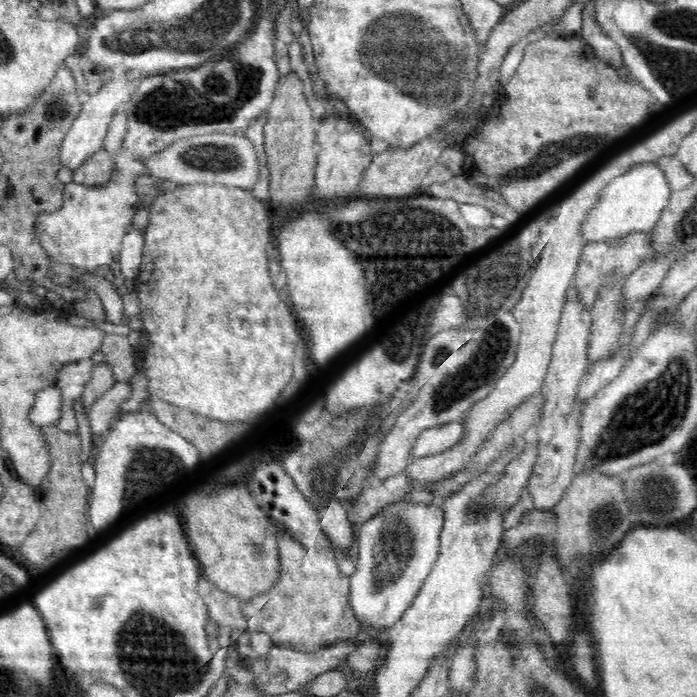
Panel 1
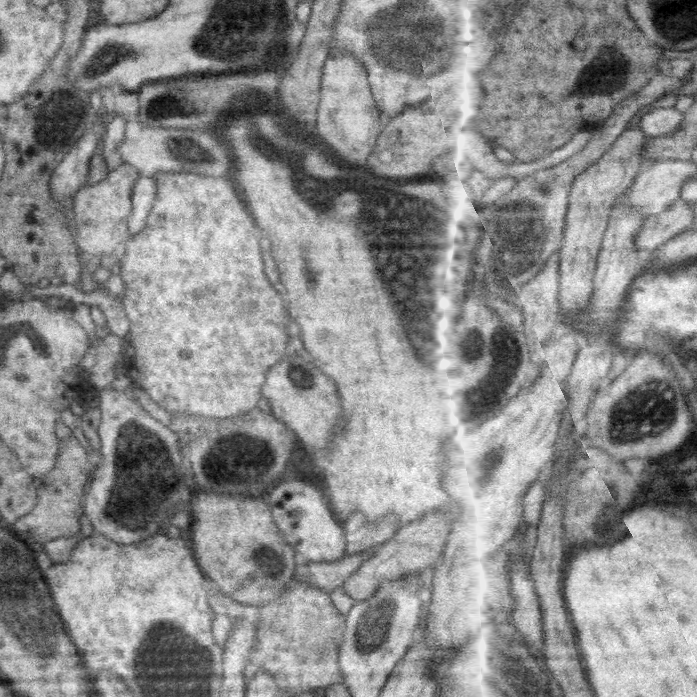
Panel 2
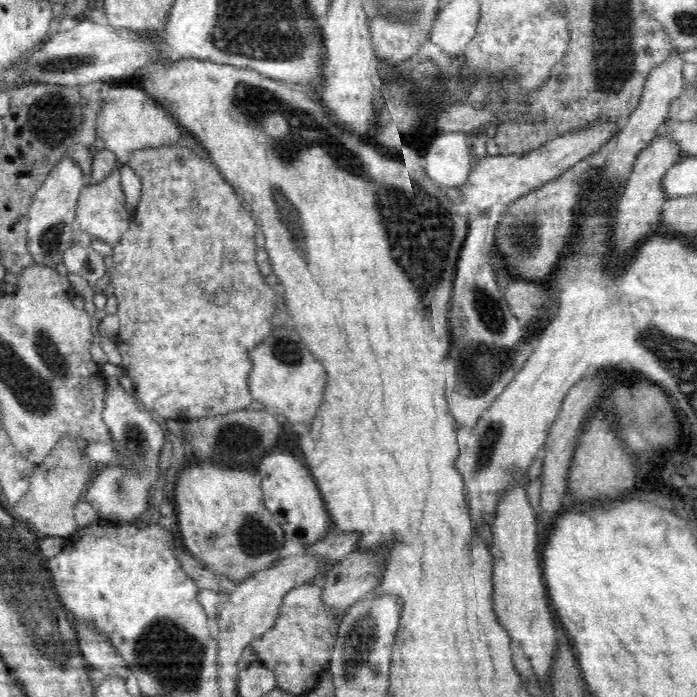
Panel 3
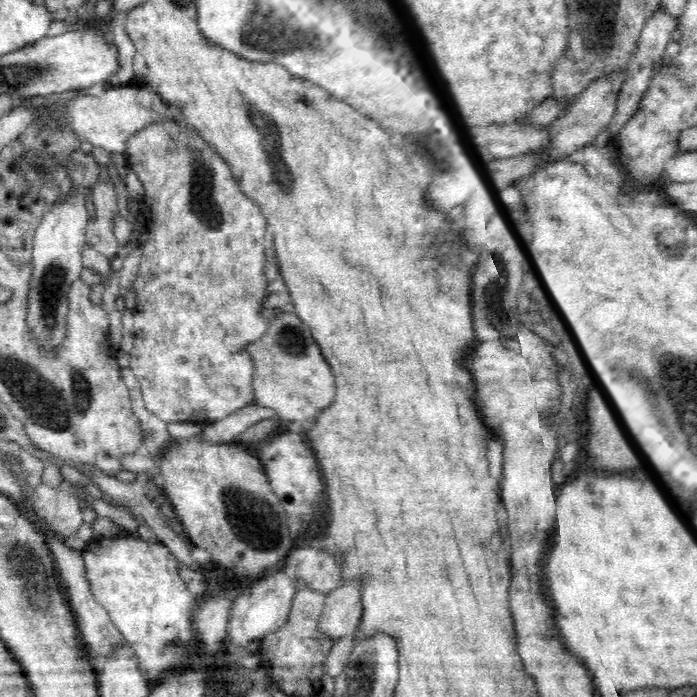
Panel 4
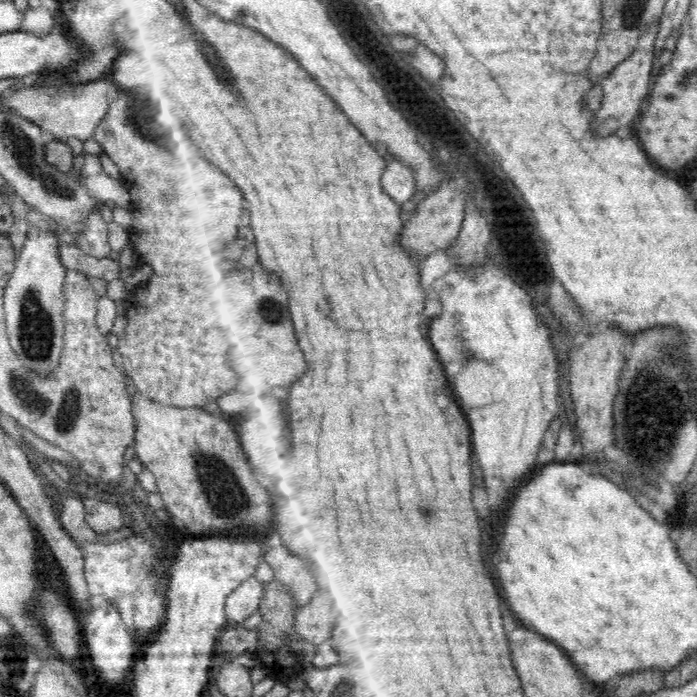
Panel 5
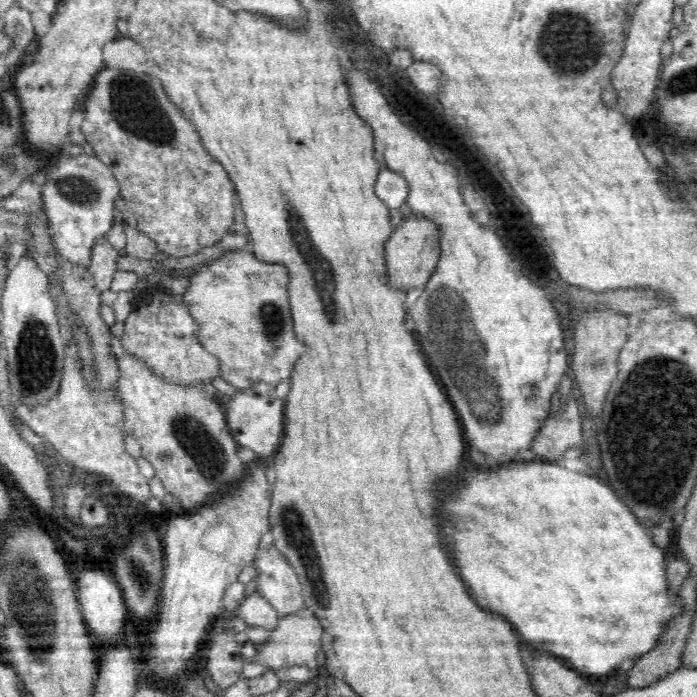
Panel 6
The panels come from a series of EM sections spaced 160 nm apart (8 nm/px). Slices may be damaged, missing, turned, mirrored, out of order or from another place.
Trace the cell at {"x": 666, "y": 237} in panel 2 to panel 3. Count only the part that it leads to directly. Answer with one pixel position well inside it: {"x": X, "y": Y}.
{"x": 683, "y": 216}

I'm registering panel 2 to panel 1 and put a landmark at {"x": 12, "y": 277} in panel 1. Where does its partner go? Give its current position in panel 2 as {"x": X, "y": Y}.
{"x": 17, "y": 277}

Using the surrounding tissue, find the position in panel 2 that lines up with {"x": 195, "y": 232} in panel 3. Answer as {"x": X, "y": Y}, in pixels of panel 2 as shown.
{"x": 197, "y": 240}

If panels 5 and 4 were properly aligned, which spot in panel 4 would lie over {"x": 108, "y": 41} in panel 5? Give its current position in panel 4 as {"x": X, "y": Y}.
{"x": 120, "y": 50}

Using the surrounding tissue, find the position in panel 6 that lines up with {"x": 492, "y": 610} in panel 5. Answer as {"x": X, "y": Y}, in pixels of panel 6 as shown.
{"x": 495, "y": 617}

